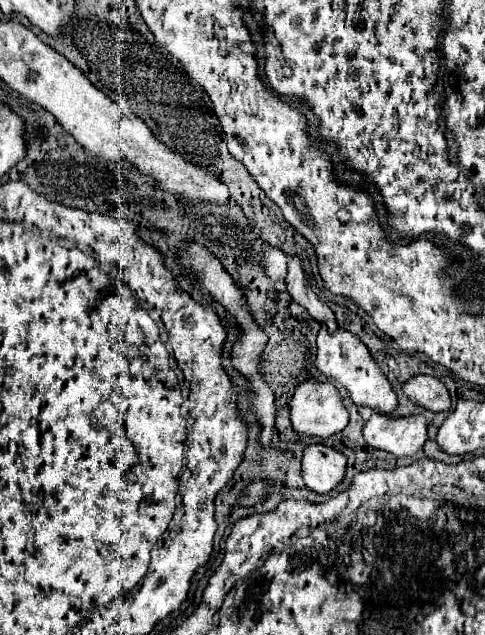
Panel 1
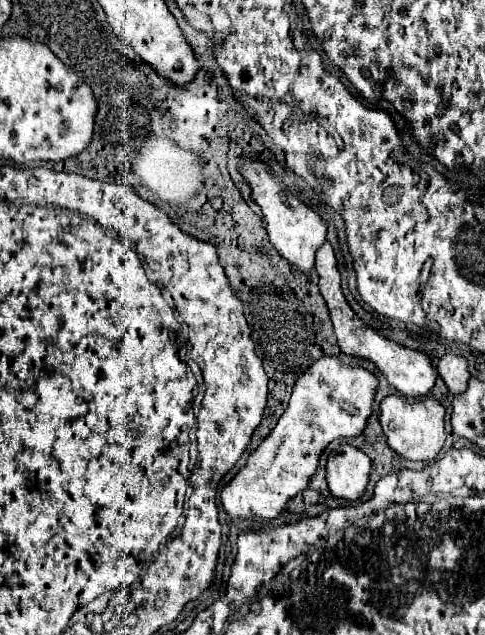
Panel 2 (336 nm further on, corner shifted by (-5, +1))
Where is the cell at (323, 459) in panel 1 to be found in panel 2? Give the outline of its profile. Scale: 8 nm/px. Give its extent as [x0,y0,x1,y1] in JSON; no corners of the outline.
[327,444,369,500]

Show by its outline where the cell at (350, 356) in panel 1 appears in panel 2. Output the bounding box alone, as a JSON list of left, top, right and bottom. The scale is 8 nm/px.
[315,242,435,398]

